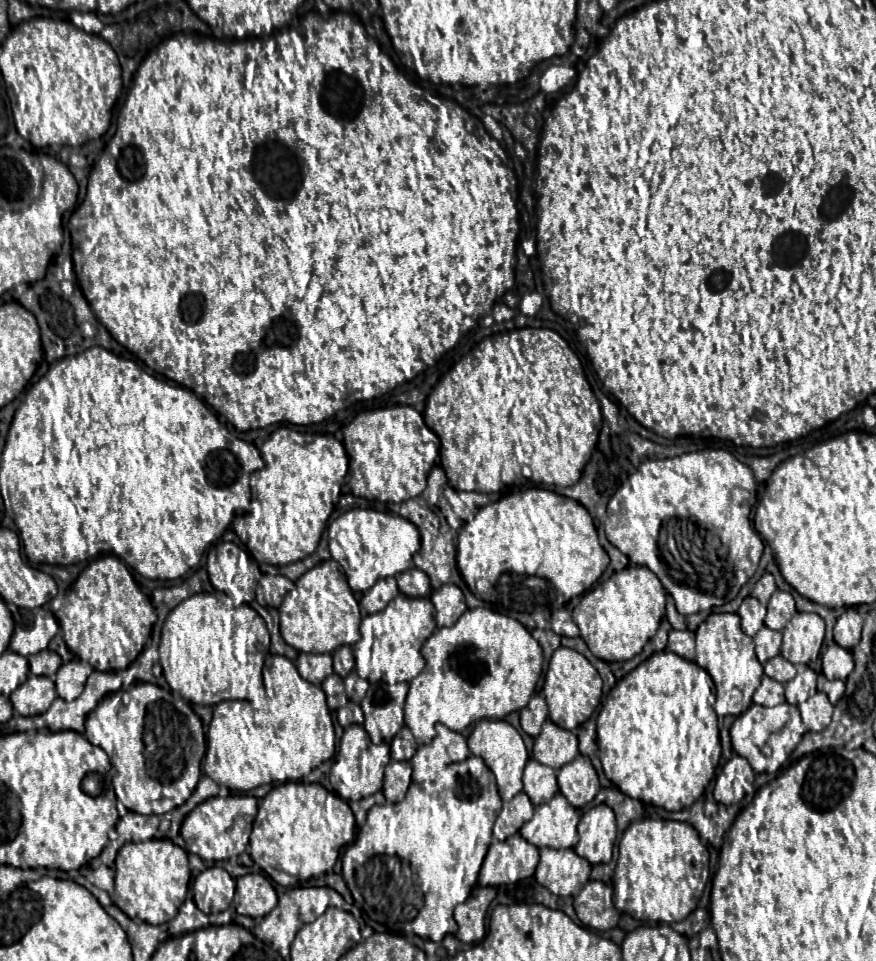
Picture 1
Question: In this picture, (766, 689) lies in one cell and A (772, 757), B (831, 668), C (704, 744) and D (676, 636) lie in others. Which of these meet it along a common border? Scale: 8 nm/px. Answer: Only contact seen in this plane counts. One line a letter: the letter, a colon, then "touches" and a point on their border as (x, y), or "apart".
A: touches (768, 705)
B: apart
C: apart
D: apart

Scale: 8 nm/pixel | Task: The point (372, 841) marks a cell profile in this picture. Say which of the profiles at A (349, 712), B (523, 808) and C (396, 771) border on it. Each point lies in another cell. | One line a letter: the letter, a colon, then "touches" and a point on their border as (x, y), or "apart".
A: apart
B: touches (495, 820)
C: touches (401, 800)

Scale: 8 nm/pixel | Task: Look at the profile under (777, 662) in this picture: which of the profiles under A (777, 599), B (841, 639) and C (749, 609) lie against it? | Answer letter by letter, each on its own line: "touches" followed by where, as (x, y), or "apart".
A: apart
B: apart
C: apart

